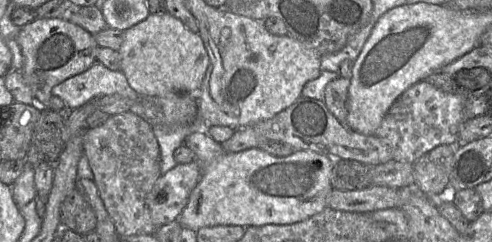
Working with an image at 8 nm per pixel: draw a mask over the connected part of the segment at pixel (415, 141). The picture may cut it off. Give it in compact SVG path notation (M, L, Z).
M426 80L419 81L408 88L387 111L375 135L387 140L394 149L394 160L414 164L425 153L440 145L456 145L461 124L464 122L463 110L466 99L434 87Z

